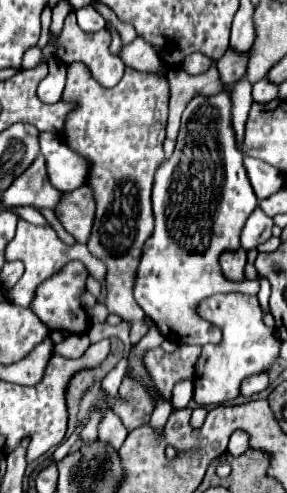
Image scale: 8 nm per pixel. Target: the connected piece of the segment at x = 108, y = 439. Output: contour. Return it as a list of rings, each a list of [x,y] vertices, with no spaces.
[[[108,410],[108,414],[104,414],[104,422],[100,422],[98,432],[100,432],[100,440],[104,444],[110,444],[114,450],[118,450],[124,444],[126,434],[128,434],[124,424],[120,422],[120,418],[112,410]]]

